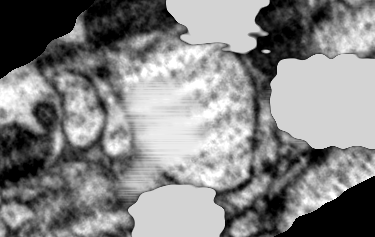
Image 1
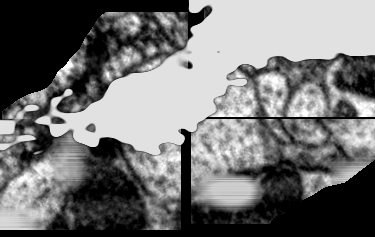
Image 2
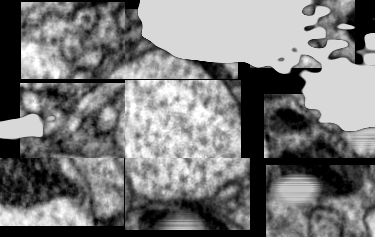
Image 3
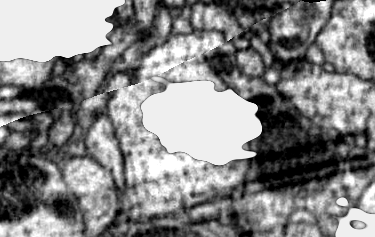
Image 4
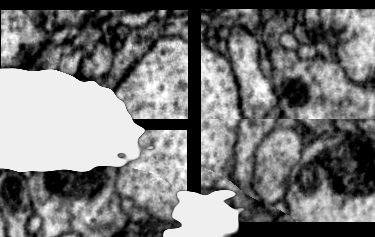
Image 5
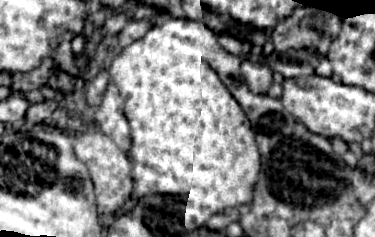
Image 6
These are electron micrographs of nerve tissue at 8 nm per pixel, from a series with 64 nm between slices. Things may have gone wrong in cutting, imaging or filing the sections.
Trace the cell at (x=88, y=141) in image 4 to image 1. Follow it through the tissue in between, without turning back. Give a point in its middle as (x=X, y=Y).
(x=115, y=141)

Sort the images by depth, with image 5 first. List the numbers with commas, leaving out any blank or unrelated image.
5, 1, 2, 4, 6, 3

